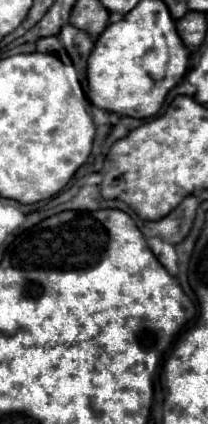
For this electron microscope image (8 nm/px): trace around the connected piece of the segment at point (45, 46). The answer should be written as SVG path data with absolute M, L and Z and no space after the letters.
M49 36L49 38L39 38L37 40L37 52L45 52L45 54L53 54L57 56L64 64L70 64L71 59L61 44L61 40L57 36Z

